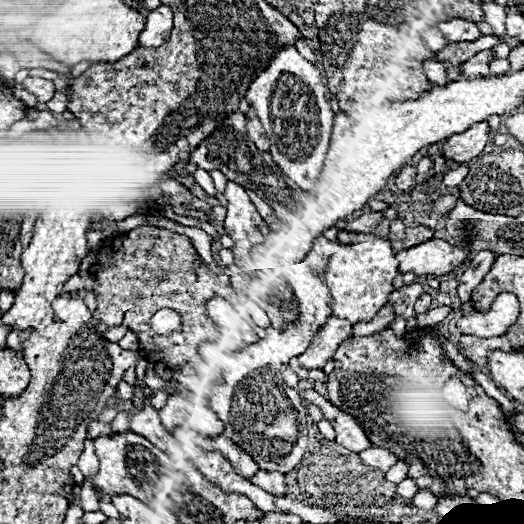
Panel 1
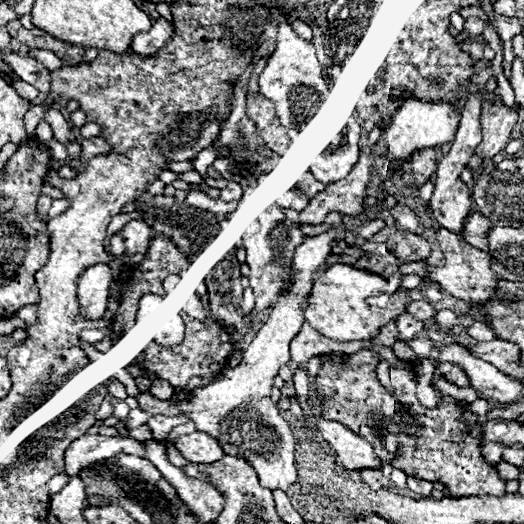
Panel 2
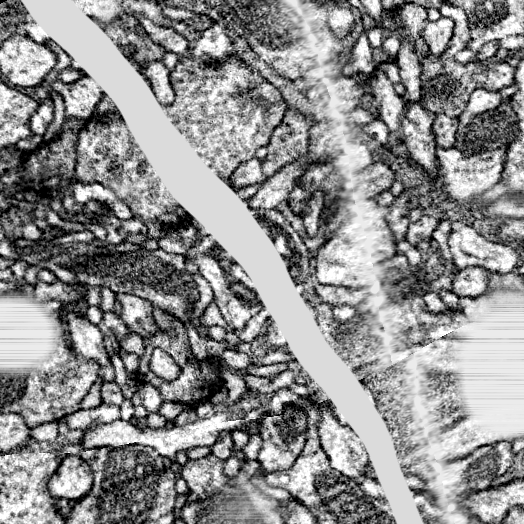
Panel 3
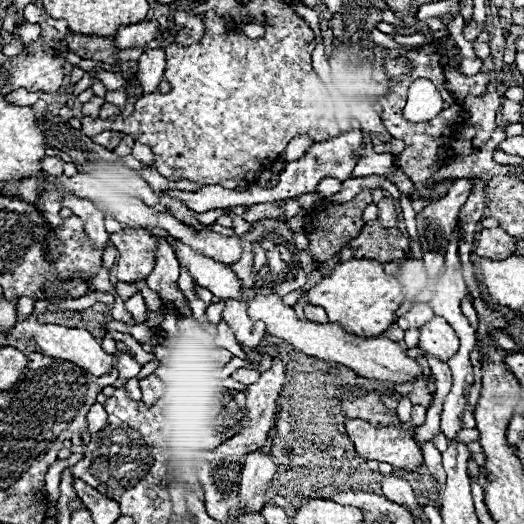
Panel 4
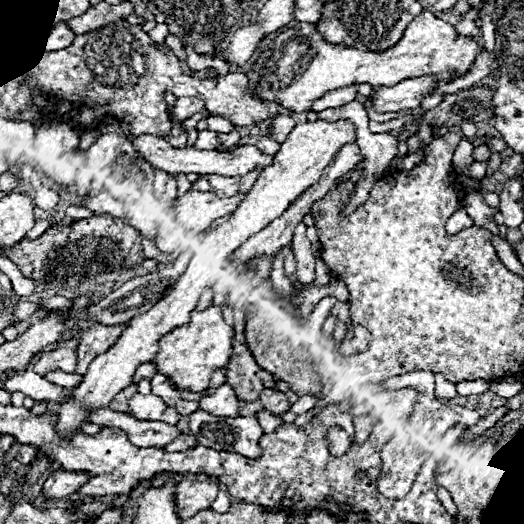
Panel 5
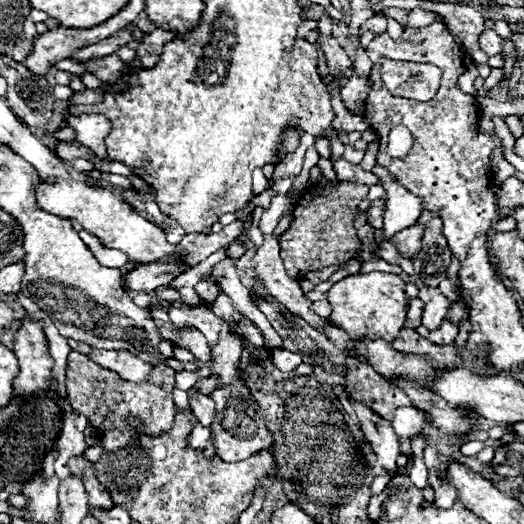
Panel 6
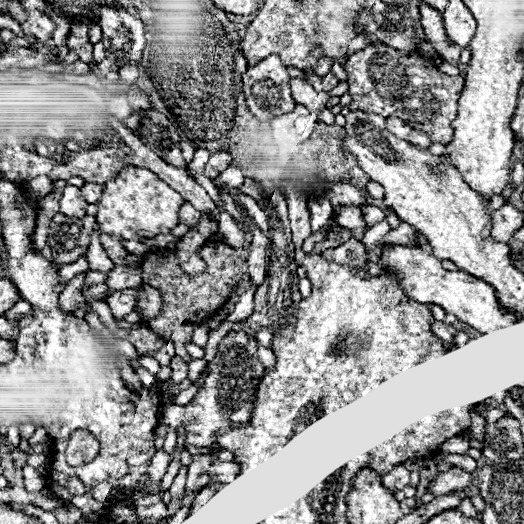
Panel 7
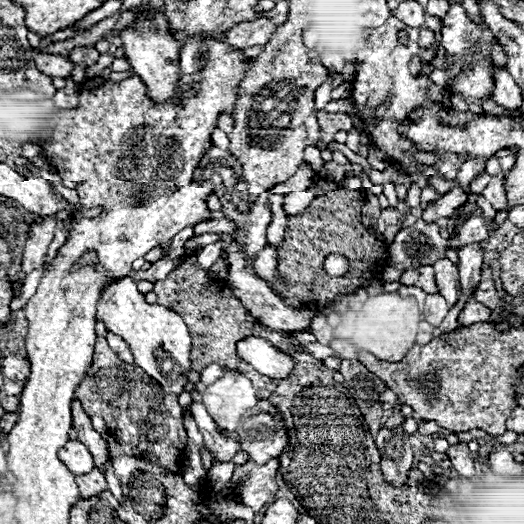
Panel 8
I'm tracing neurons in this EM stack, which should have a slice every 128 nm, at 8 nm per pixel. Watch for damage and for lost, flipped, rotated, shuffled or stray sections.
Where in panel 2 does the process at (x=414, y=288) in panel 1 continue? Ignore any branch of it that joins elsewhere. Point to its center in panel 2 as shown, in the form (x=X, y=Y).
(x=409, y=325)

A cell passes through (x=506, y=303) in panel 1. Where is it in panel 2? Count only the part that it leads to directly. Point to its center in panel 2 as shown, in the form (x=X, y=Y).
(x=502, y=354)

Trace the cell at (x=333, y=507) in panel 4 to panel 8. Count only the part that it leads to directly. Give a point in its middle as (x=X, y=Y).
(x=280, y=520)

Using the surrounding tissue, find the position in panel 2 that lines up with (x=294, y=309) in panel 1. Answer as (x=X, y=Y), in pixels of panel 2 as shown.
(x=273, y=326)

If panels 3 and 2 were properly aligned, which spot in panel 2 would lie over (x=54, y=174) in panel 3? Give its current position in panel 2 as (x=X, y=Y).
(x=122, y=95)

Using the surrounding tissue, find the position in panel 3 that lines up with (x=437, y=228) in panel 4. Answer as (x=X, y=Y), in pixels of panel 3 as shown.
(x=403, y=144)

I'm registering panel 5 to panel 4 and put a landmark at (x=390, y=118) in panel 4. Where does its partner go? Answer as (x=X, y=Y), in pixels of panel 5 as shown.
(x=360, y=435)

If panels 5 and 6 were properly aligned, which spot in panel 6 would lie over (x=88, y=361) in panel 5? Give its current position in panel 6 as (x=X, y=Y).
(x=417, y=401)

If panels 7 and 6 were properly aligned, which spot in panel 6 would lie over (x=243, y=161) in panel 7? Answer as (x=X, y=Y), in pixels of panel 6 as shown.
(x=271, y=357)

